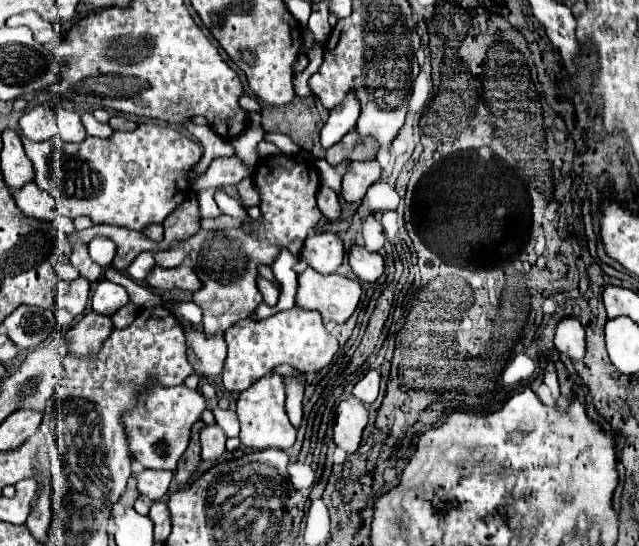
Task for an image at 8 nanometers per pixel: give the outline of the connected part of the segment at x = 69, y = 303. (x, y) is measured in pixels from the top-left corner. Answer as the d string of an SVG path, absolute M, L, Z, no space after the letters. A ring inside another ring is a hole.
M77 277L75 281L69 283L69 289L57 297L55 307L69 311L71 315L77 317L77 315L83 315L87 307L87 299L89 299L89 281L83 277Z

